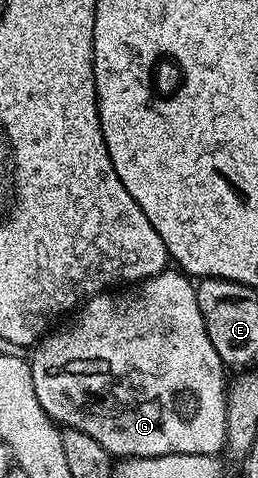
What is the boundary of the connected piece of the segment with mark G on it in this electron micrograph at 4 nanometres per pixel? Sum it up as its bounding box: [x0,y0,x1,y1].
[29,268,228,459]

